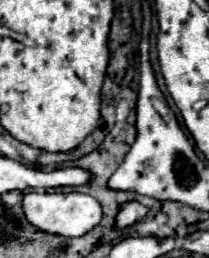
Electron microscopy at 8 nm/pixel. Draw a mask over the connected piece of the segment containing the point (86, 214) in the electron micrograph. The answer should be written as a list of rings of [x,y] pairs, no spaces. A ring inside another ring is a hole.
[[[27,193],[23,197],[23,211],[31,225],[41,231],[63,235],[63,237],[81,237],[91,231],[103,217],[101,205],[97,199],[85,193]]]

